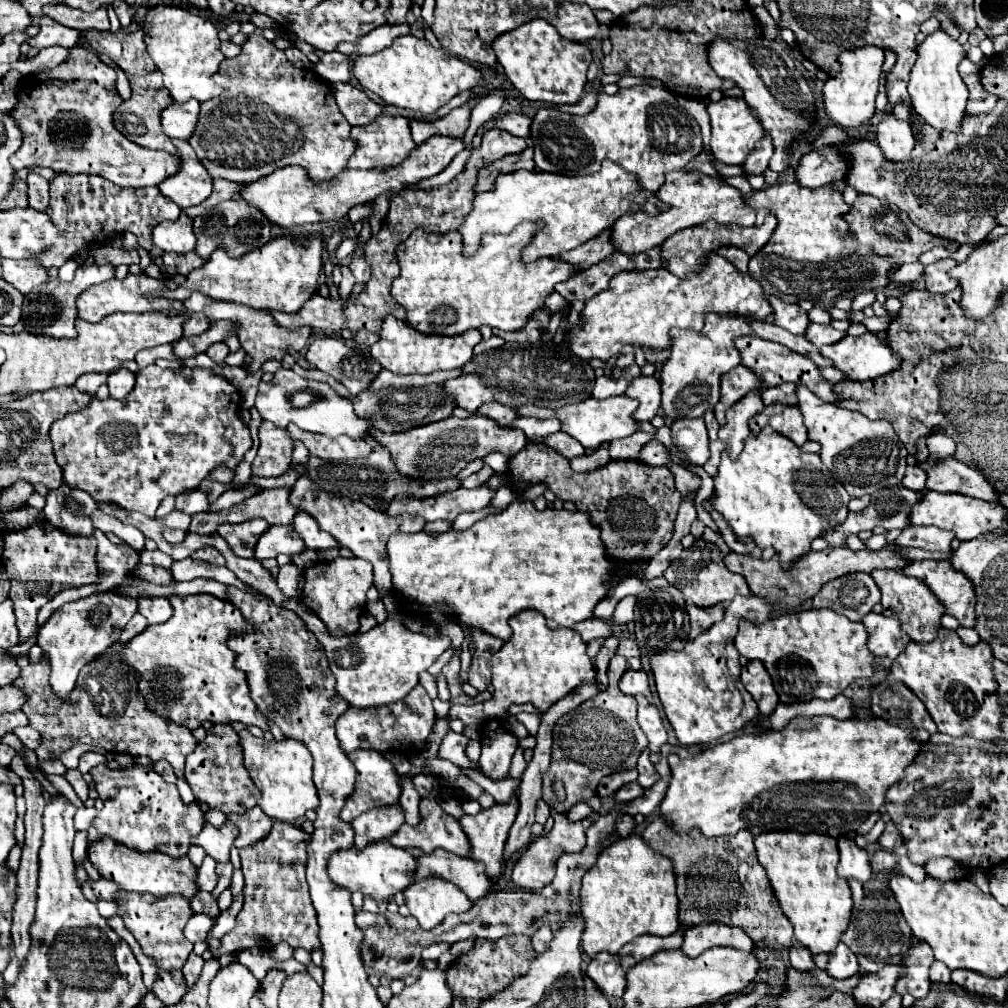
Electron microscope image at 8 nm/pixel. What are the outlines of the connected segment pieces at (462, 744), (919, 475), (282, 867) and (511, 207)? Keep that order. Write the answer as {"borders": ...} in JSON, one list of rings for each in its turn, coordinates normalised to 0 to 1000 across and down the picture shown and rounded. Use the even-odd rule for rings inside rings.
{"borders":[[[[443,726],[443,730],[439,732],[439,738],[436,742],[436,752],[441,752],[457,762],[471,762],[469,756],[463,754],[461,750],[461,742],[463,742],[465,732],[461,728],[453,728],[453,726]]],[[[900,462],[900,470],[898,470],[898,474],[896,474],[896,480],[898,480],[898,484],[902,484],[902,486],[914,488],[914,486],[918,486],[918,474],[920,474],[920,470],[918,470],[914,464],[910,464],[910,462]]],[[[273,815],[265,831],[253,839],[237,843],[243,869],[243,895],[235,909],[235,919],[219,931],[219,940],[213,944],[215,950],[231,942],[261,938],[267,942],[277,935],[285,935],[289,940],[303,940],[307,944],[318,938],[314,931],[314,907],[307,895],[307,879],[303,879],[305,837],[305,825],[287,815]]],[[[600,159],[598,161],[598,169],[584,173],[584,175],[555,175],[555,173],[537,173],[537,171],[525,171],[525,169],[515,169],[515,171],[507,171],[507,173],[497,173],[491,179],[491,188],[485,190],[475,190],[471,192],[469,198],[469,208],[461,214],[459,222],[455,224],[455,232],[459,234],[459,252],[467,254],[473,250],[475,242],[477,242],[477,234],[479,232],[501,232],[507,230],[513,222],[517,220],[535,220],[539,218],[539,226],[535,226],[527,240],[517,248],[517,260],[529,260],[537,254],[555,254],[559,248],[566,248],[572,246],[574,242],[582,240],[584,236],[590,236],[592,232],[596,232],[598,228],[602,228],[614,214],[618,212],[630,212],[632,208],[642,210],[646,214],[654,212],[654,208],[660,208],[652,196],[646,190],[634,188],[632,179],[628,173],[616,169],[616,165]]]]}

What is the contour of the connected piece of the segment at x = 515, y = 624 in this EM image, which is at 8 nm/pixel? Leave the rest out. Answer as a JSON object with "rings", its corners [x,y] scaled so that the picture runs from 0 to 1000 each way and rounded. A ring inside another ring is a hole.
{"rings":[[[519,605],[505,613],[509,631],[487,653],[491,688],[487,694],[468,700],[449,698],[445,713],[459,714],[463,720],[477,719],[487,712],[501,712],[505,700],[527,696],[535,706],[545,704],[553,694],[563,690],[578,675],[588,675],[590,665],[582,653],[582,639],[566,623],[545,625],[541,611],[533,605]]]}

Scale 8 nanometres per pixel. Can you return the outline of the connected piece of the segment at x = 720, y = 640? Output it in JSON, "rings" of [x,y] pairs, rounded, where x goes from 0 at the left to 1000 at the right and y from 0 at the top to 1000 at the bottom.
{"rings":[[[749,589],[731,591],[720,602],[717,615],[694,629],[689,637],[684,637],[682,645],[659,645],[645,651],[644,659],[652,688],[674,738],[707,738],[713,730],[731,726],[753,710],[751,698],[729,675],[729,663],[725,665],[723,659],[733,659],[728,633],[735,613],[739,612],[747,619],[755,619],[763,615],[765,607],[767,601],[763,601],[759,593],[749,593]]]}

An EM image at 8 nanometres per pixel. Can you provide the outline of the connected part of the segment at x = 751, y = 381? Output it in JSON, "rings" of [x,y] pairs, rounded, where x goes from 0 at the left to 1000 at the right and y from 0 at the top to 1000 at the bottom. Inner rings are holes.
{"rings":[[[731,363],[725,369],[717,371],[715,373],[715,397],[711,399],[711,403],[707,407],[711,419],[717,423],[719,421],[719,409],[721,409],[721,405],[725,405],[741,389],[751,387],[751,385],[755,385],[751,373],[745,367],[737,365],[737,363]]]}

